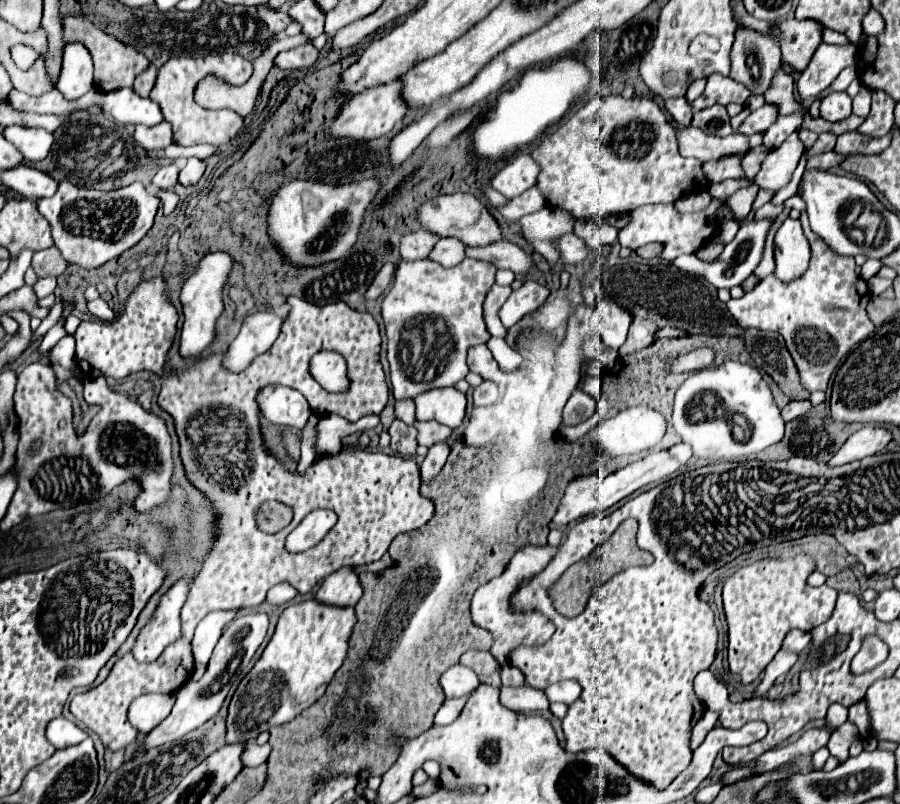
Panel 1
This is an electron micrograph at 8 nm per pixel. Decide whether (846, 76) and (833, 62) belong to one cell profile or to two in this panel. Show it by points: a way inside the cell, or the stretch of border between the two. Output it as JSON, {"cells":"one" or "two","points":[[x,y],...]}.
{"cells":"two","points":[[817,98],[820,93],[823,93],[825,89],[833,84],[843,69],[857,64]]}

